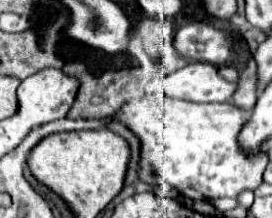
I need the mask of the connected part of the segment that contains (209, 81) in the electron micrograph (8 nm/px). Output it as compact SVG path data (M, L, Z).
M191 62L153 84L153 94L165 94L195 104L227 102L233 92L235 84L223 80L217 68L207 62Z

